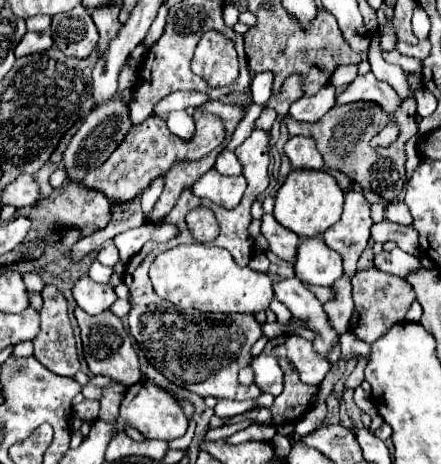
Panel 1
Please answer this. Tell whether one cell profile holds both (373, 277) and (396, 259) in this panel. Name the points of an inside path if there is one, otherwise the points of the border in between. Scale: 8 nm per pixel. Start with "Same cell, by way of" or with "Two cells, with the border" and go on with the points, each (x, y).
Two cells, with the border (374, 265), (383, 272), (393, 274), (394, 277), (399, 277), (403, 280), (407, 279)

